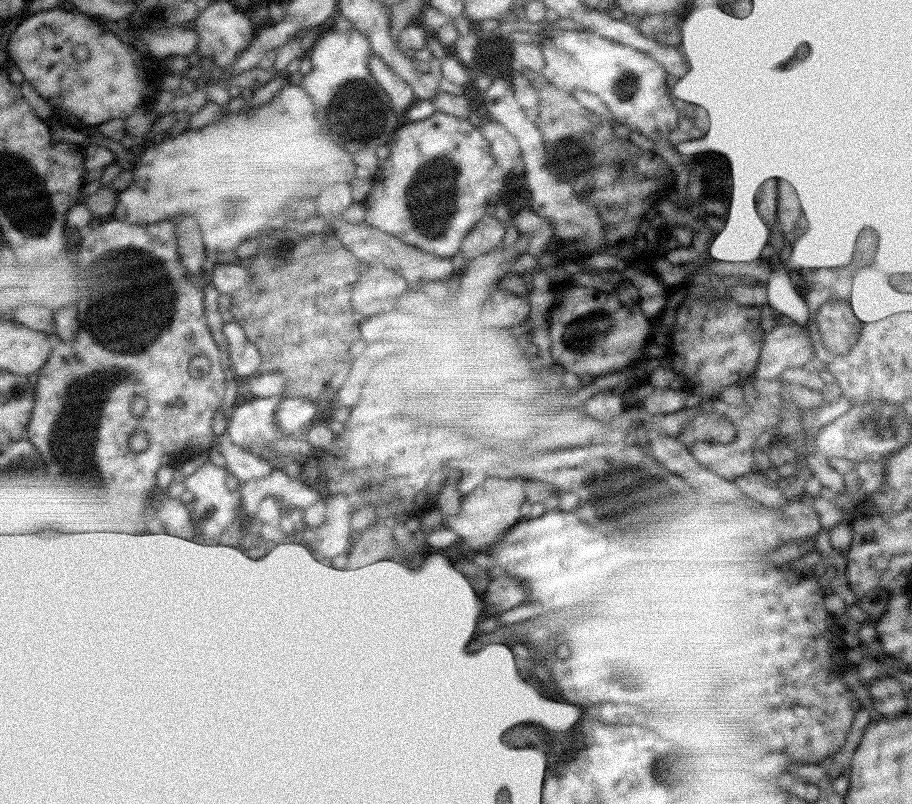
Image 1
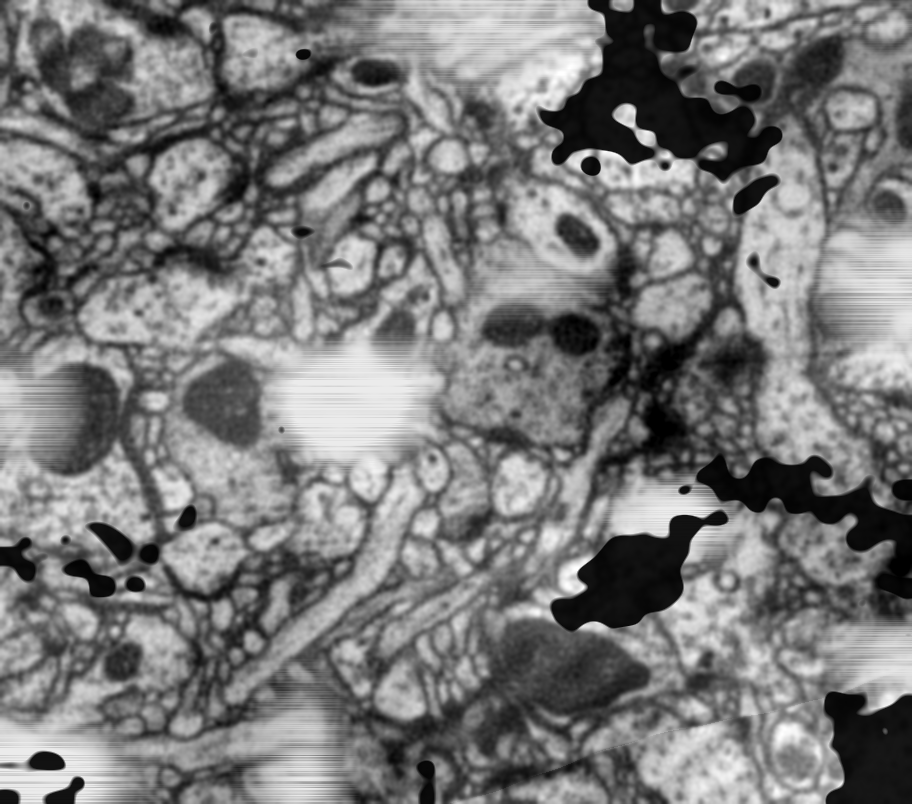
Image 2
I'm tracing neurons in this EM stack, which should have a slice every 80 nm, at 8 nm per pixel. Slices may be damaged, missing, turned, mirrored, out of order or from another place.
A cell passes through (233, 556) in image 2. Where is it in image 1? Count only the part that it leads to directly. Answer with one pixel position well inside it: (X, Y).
(254, 423)

